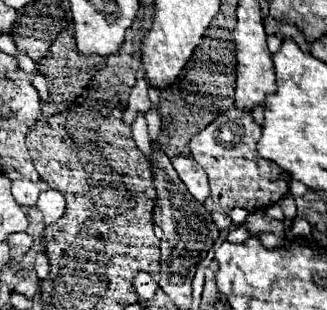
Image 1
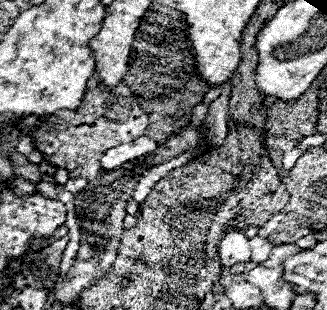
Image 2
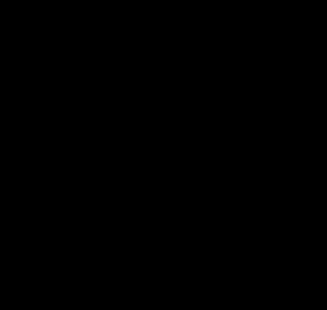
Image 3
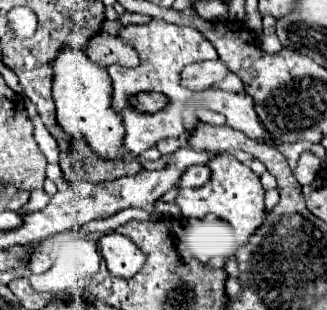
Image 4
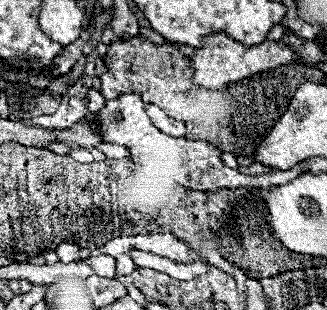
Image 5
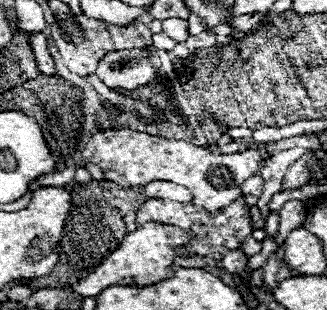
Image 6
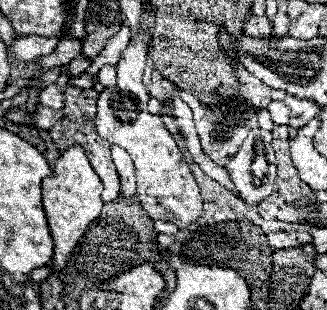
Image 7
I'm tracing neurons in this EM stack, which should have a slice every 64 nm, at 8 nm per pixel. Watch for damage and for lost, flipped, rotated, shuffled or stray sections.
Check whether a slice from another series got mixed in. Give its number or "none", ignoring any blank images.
4

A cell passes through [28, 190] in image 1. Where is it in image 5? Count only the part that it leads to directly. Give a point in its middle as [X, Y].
[126, 265]

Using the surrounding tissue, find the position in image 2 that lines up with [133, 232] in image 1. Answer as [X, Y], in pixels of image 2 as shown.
[153, 237]

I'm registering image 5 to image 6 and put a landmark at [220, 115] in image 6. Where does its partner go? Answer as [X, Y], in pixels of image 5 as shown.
[98, 176]

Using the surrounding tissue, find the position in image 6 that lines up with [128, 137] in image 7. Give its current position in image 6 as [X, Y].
[191, 183]

